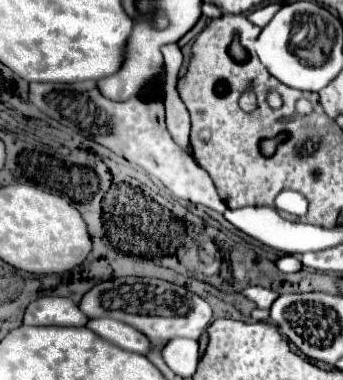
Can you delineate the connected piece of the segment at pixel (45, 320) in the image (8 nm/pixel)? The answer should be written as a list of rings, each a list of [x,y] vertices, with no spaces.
[[[42,296],[26,308],[24,324],[30,326],[84,326],[90,318],[70,298]]]

